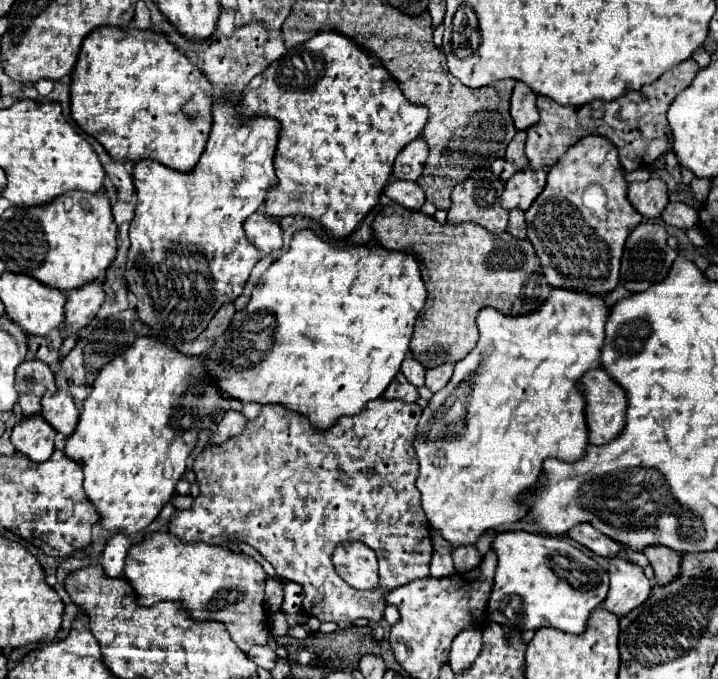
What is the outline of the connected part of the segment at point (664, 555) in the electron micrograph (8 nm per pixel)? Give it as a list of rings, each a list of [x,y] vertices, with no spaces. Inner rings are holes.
[[[650,547],[644,553],[654,569],[654,577],[656,577],[656,585],[668,585],[672,583],[678,575],[680,575],[680,561],[682,555],[674,553],[672,549],[666,547]]]

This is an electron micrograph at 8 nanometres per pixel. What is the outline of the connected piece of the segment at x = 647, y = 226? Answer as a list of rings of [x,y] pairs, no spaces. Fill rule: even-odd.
[[[644,221],[630,233],[630,237],[626,239],[622,267],[620,267],[620,285],[624,289],[628,289],[630,293],[640,293],[640,291],[646,291],[650,285],[660,283],[668,275],[674,259],[678,257],[678,251],[668,247],[666,239],[668,239],[668,233],[660,223]]]

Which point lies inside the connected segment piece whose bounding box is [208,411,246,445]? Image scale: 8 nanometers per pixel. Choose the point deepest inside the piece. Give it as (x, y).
(232, 422)

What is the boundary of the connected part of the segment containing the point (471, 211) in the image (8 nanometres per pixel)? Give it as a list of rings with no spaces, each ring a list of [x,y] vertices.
[[[488,169],[484,171],[474,171],[464,183],[458,183],[452,191],[452,205],[448,209],[448,221],[450,223],[464,223],[464,221],[472,221],[482,225],[484,229],[488,229],[494,235],[500,235],[506,231],[508,225],[508,211],[502,209],[498,205],[498,197],[504,189],[504,181],[498,177],[492,177],[492,173]]]

